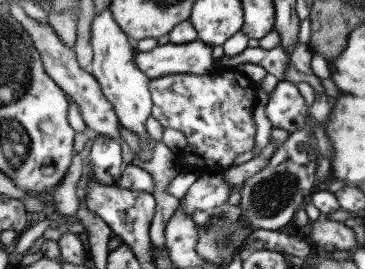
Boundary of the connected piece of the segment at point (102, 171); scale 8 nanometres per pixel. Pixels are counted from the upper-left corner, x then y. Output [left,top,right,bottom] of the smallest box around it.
[88,134,122,186]

